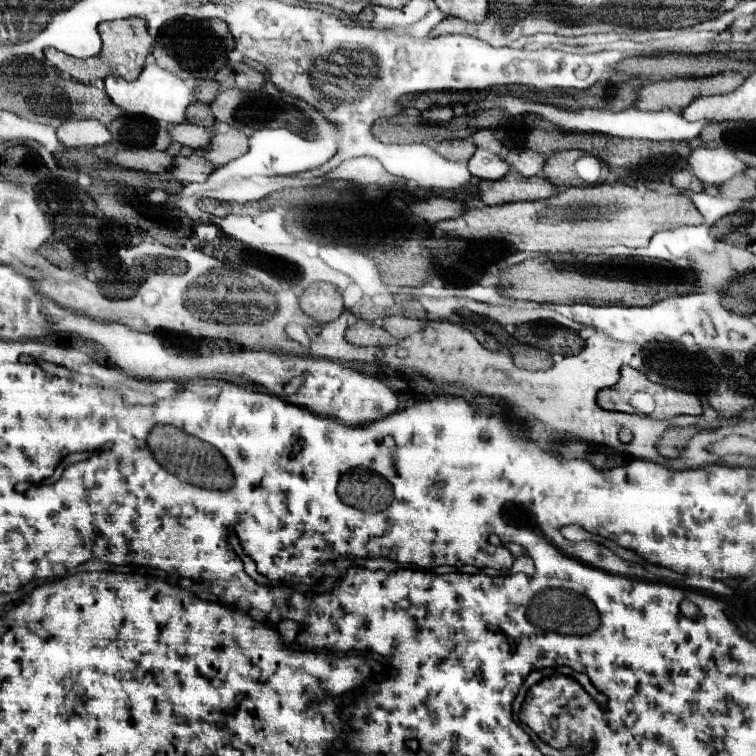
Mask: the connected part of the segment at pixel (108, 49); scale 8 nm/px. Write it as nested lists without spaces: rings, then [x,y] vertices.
[[[124,18],[124,20],[112,20],[112,22],[102,22],[98,26],[100,36],[102,36],[102,50],[94,58],[88,60],[76,60],[72,56],[66,56],[64,52],[58,52],[54,48],[46,48],[44,56],[46,60],[56,66],[64,76],[76,78],[82,82],[94,82],[98,78],[106,76],[122,76],[126,80],[136,80],[144,68],[144,60],[152,50],[152,38],[148,34],[146,22],[142,18]]]

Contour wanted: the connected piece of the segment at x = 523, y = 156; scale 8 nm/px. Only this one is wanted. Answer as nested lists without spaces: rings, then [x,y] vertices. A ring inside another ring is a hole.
[[[520,150],[520,152],[510,152],[506,156],[506,162],[510,162],[510,168],[524,174],[524,176],[536,176],[542,172],[546,158],[534,150]]]

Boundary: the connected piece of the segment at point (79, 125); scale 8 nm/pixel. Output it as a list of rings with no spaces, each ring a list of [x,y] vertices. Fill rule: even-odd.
[[[66,120],[56,132],[68,148],[94,148],[112,142],[110,130],[98,120]]]

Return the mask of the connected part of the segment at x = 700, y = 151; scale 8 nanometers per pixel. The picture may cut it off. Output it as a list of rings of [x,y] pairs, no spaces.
[[[698,146],[688,158],[688,170],[698,176],[704,186],[724,184],[736,174],[746,172],[746,164],[730,148]]]

